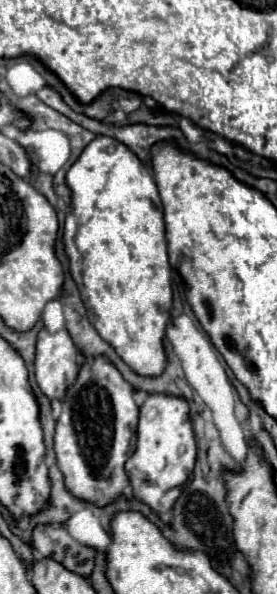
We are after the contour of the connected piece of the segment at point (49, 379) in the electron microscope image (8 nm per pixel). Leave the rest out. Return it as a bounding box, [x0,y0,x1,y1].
[36,330,80,402]

